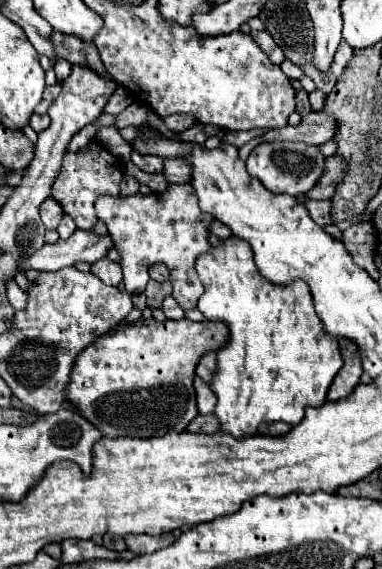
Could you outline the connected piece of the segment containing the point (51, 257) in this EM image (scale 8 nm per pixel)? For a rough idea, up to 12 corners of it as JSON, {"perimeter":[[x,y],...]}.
{"perimeter":[[76,229],[20,261],[26,269],[56,271],[102,259],[108,235]]}

